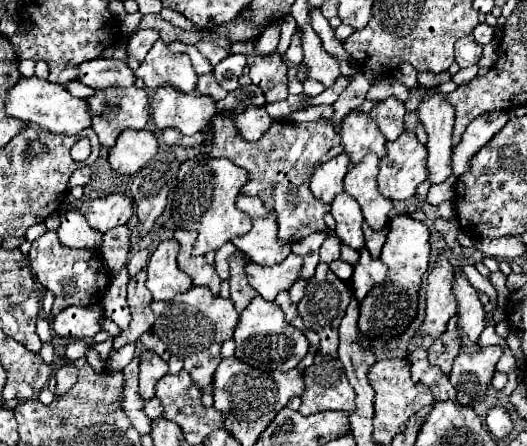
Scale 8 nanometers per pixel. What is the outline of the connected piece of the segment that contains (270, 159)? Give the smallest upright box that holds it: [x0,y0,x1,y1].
[210,114,342,244]

